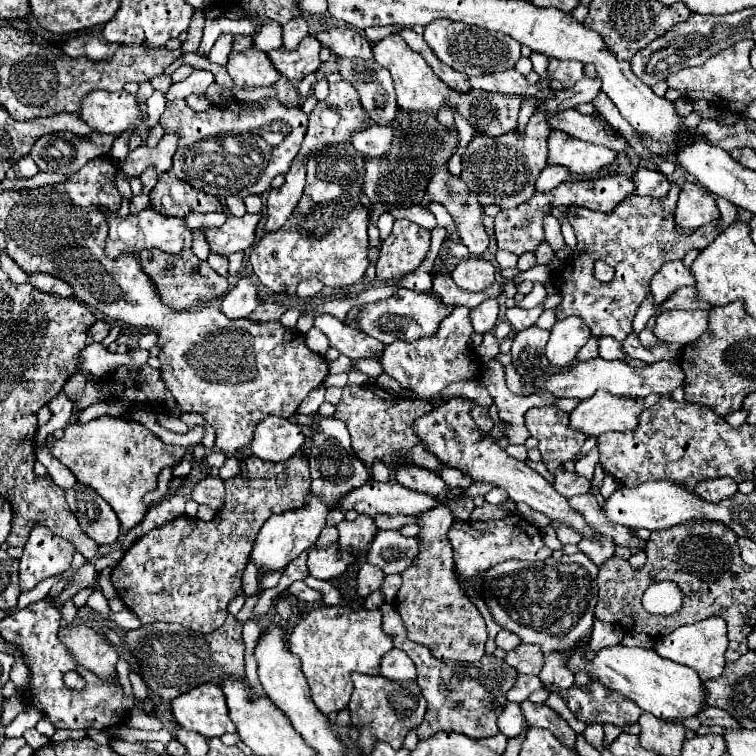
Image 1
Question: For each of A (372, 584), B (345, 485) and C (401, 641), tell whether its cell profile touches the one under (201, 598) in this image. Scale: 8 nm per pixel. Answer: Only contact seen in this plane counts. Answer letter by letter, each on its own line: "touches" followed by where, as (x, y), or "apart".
A: apart
B: touches (309, 471)
C: apart

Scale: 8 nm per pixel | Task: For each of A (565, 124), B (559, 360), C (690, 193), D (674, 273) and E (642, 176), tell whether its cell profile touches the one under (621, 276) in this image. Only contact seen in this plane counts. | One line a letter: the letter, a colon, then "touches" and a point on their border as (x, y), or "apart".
A: apart
B: touches (581, 318)
C: touches (675, 205)
D: touches (658, 270)
E: touches (655, 199)

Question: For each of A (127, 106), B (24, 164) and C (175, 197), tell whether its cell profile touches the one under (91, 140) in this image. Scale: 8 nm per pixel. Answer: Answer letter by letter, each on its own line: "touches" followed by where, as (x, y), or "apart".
A: touches (106, 132)
B: touches (34, 162)
C: apart

